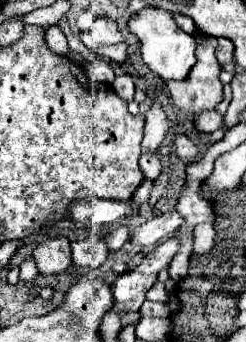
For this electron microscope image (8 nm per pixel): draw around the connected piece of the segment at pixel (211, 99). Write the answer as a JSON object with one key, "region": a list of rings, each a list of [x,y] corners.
{"region":[[[201,33],[197,41],[197,63],[189,71],[185,81],[167,81],[173,105],[193,119],[203,109],[215,109],[223,99],[223,87],[219,81],[221,67],[215,59],[217,39],[213,35]]]}

